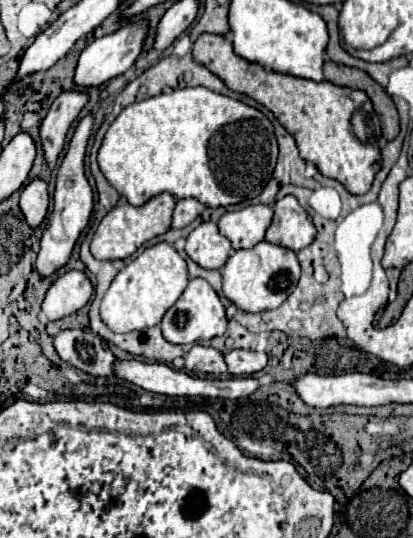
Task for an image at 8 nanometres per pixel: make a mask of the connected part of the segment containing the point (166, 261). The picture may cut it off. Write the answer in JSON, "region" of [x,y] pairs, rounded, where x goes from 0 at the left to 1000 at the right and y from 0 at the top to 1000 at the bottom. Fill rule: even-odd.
{"region":[[[380,450],[351,461],[322,487],[312,487],[269,524],[249,561],[245,561],[245,595],[274,617],[322,617],[361,606],[380,606],[395,584],[429,561],[429,554],[453,535],[458,509],[453,487],[438,472],[404,450]]]}

